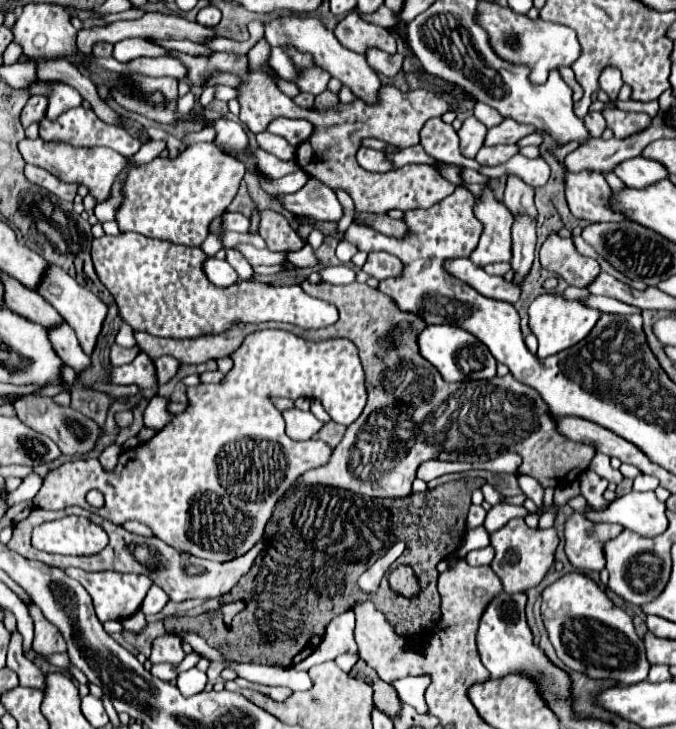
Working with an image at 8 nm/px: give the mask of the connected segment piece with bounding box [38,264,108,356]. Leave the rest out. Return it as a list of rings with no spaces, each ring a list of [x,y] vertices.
[[[50,264],[50,272],[46,272],[46,282],[42,282],[42,288],[38,288],[38,292],[60,312],[60,316],[74,328],[82,350],[92,356],[98,336],[100,336],[100,328],[104,324],[104,318],[108,314],[108,306],[96,296],[92,294],[88,288],[80,286],[72,276],[68,276],[64,270],[60,270],[58,266]]]

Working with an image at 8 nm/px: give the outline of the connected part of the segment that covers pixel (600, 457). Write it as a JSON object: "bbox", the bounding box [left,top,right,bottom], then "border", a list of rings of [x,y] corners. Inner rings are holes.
{"bbox":[590,452,624,484],"border":[[[598,452],[598,454],[594,456],[590,468],[592,468],[594,472],[598,472],[598,476],[606,478],[608,482],[616,482],[616,484],[618,484],[618,482],[624,478],[619,470],[614,470],[614,468],[610,466],[610,456],[606,456],[606,454],[602,454],[602,452]]]}

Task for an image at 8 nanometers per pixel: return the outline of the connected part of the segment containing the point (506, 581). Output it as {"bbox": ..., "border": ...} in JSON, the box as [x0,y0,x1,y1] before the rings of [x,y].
{"bbox":[492,518,558,594],"border":[[[514,518],[500,530],[496,530],[492,536],[492,548],[496,550],[496,556],[492,560],[492,570],[500,576],[504,590],[508,594],[514,592],[526,592],[528,588],[534,588],[542,582],[542,578],[548,574],[554,562],[554,552],[558,546],[558,534],[556,528],[530,528],[526,526],[524,518]]]}

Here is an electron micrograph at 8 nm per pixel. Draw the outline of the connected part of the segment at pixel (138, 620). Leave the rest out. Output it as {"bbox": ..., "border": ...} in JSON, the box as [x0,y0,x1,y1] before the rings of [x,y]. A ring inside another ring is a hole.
{"bbox":[121,610,147,633],"border":[[[140,610],[121,622],[123,624],[124,631],[132,631],[134,633],[142,632],[147,625],[145,615]]]}

